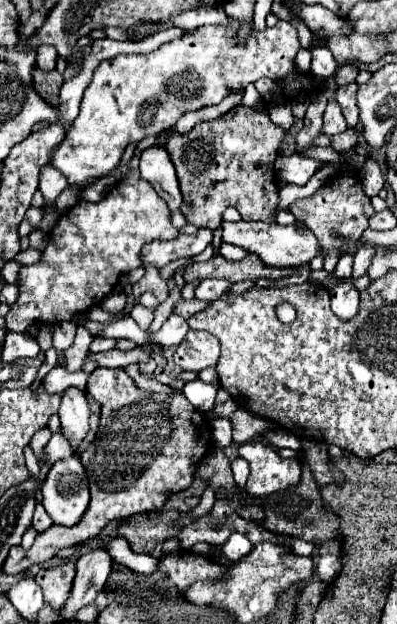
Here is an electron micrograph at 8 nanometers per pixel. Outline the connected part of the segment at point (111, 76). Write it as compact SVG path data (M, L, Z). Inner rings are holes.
M232 19L228 27L224 25L204 25L198 27L192 35L174 39L170 43L160 45L156 51L146 53L146 55L118 55L114 59L102 61L92 77L92 83L88 85L82 105L80 105L80 115L74 119L72 127L66 131L64 141L60 147L52 151L52 167L56 167L70 185L82 185L90 177L104 177L110 173L118 163L124 153L124 149L134 143L142 141L148 135L158 135L162 129L172 127L186 111L196 111L206 105L216 105L220 103L226 95L244 89L248 83L258 81L260 77L270 77L276 79L276 83L282 87L285 97L296 99L302 95L298 91L310 91L313 87L318 90L321 81L306 77L304 73L300 75L294 69L294 57L300 49L298 33L288 21L280 21L272 29L264 29L260 33L252 31L250 37L244 43L236 43L234 35L238 31L238 21Z

